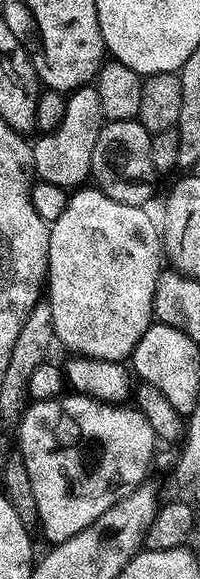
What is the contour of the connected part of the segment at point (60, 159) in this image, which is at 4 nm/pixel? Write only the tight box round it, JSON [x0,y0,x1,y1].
[32,86,103,189]

